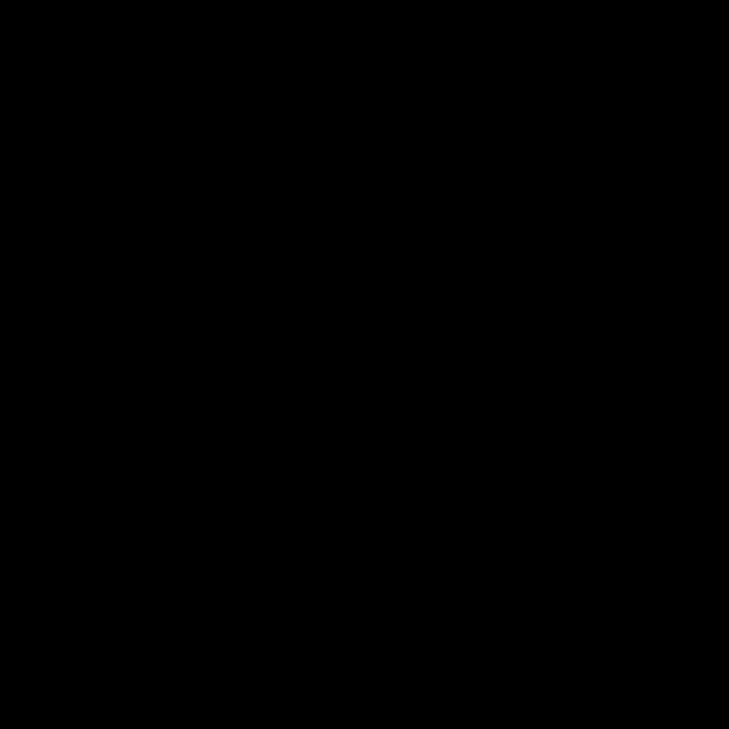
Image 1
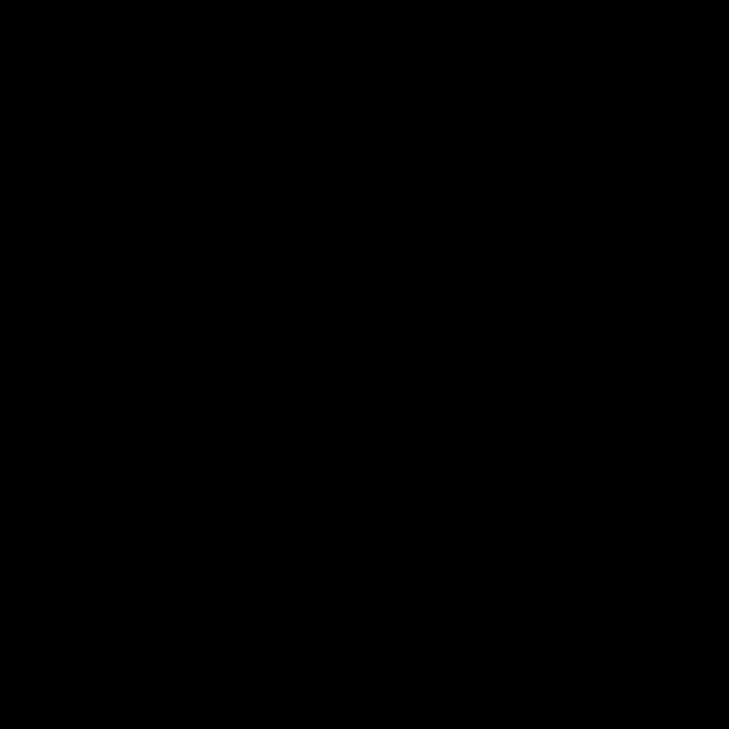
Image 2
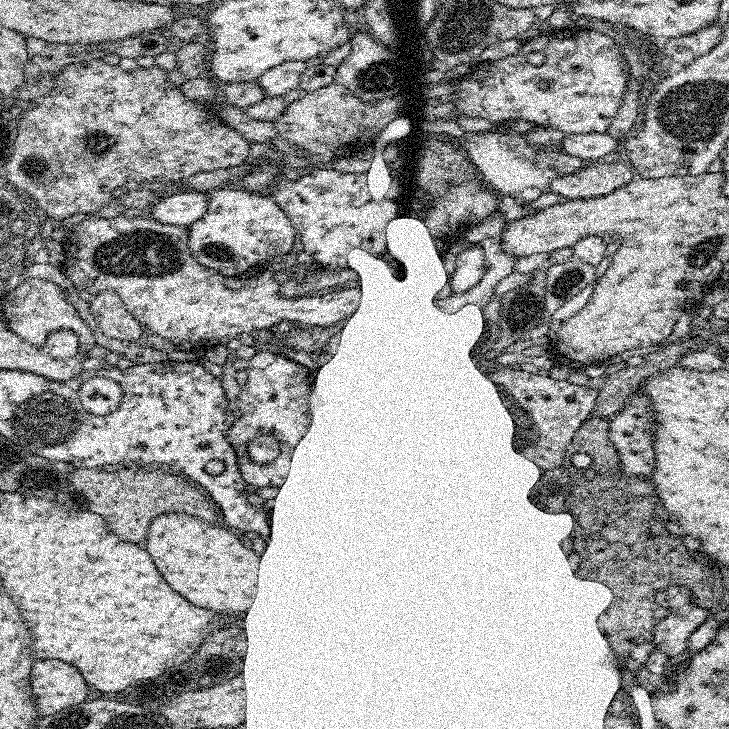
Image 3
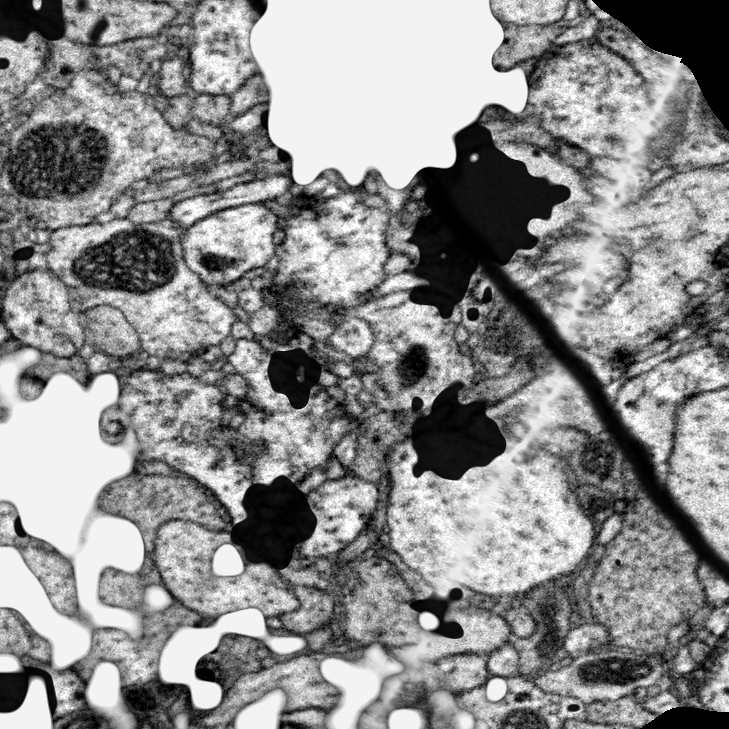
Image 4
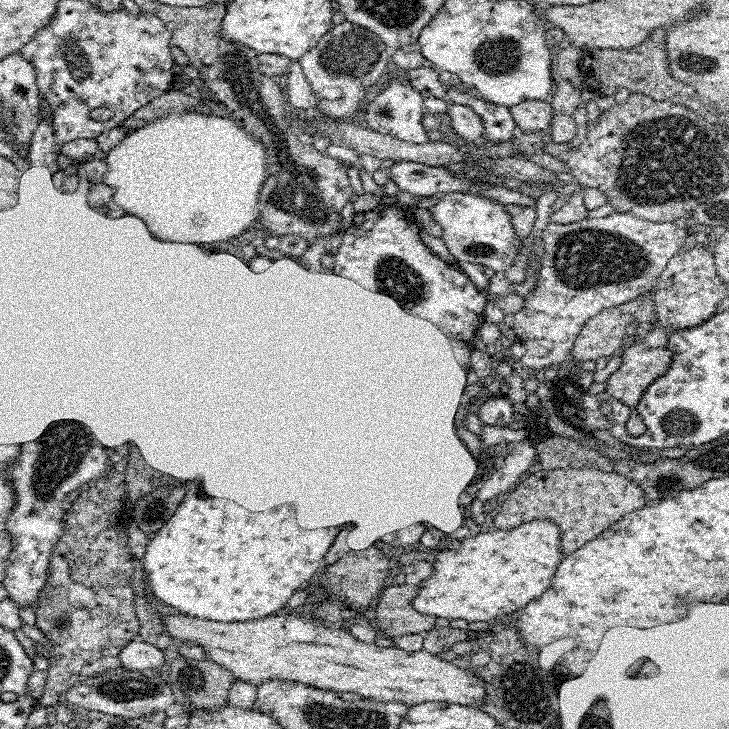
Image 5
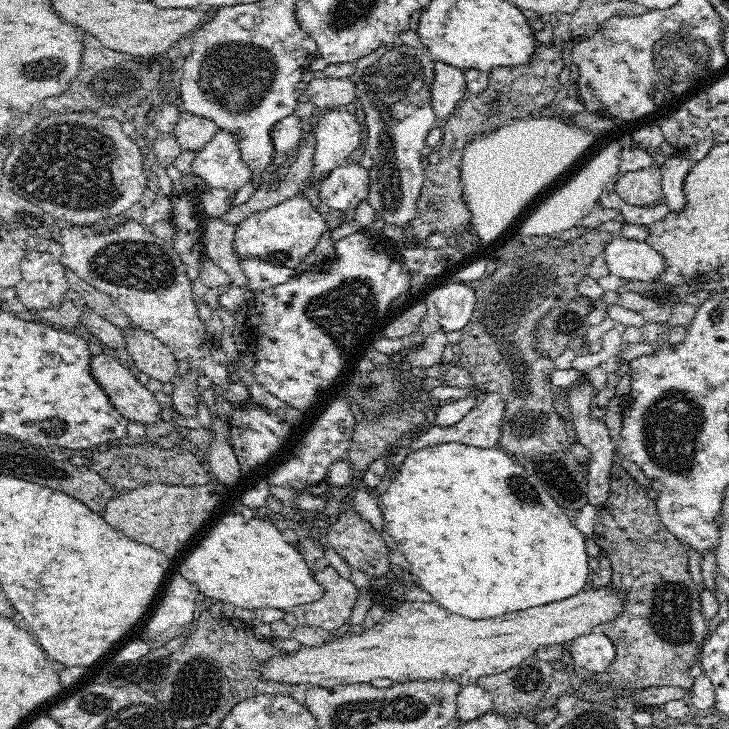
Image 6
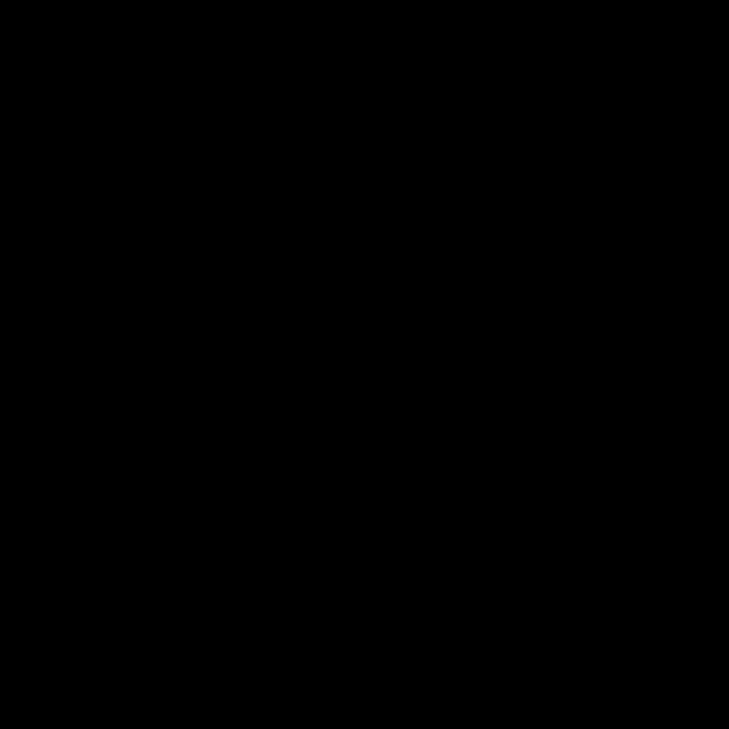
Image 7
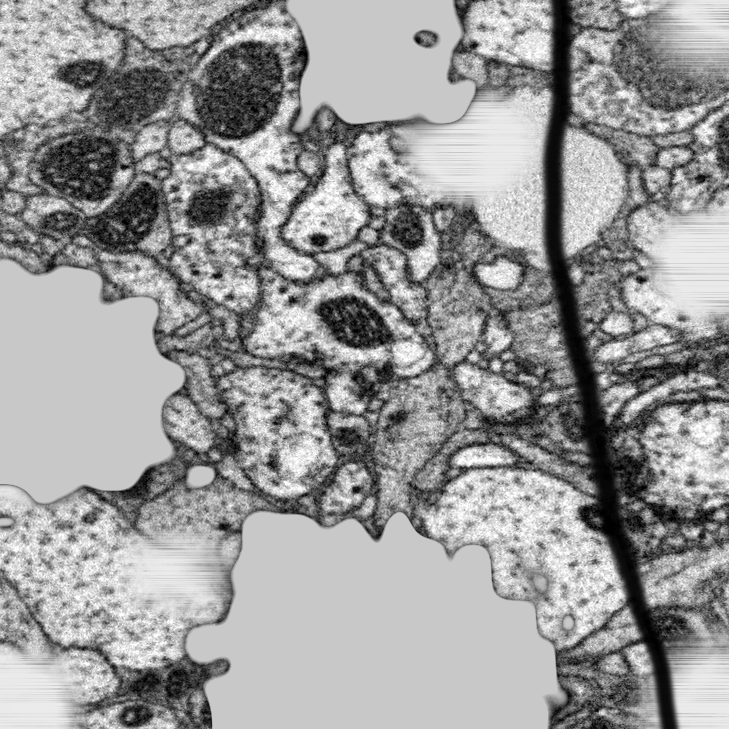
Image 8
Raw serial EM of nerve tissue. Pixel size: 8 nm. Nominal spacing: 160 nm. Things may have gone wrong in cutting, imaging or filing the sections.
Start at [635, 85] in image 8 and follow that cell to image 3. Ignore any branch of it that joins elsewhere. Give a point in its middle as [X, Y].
[589, 78]

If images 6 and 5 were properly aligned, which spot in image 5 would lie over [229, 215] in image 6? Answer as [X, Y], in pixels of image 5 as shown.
[507, 207]

